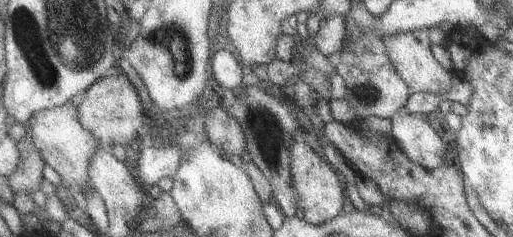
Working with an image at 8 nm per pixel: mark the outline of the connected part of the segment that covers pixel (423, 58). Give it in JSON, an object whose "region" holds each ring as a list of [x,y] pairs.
{"region":[[[420,28],[419,30],[395,33],[394,35],[383,37],[381,40],[392,69],[406,84],[410,94],[414,92],[428,92],[442,96],[452,85],[452,73],[446,72],[432,56],[427,36],[428,29]]]}

